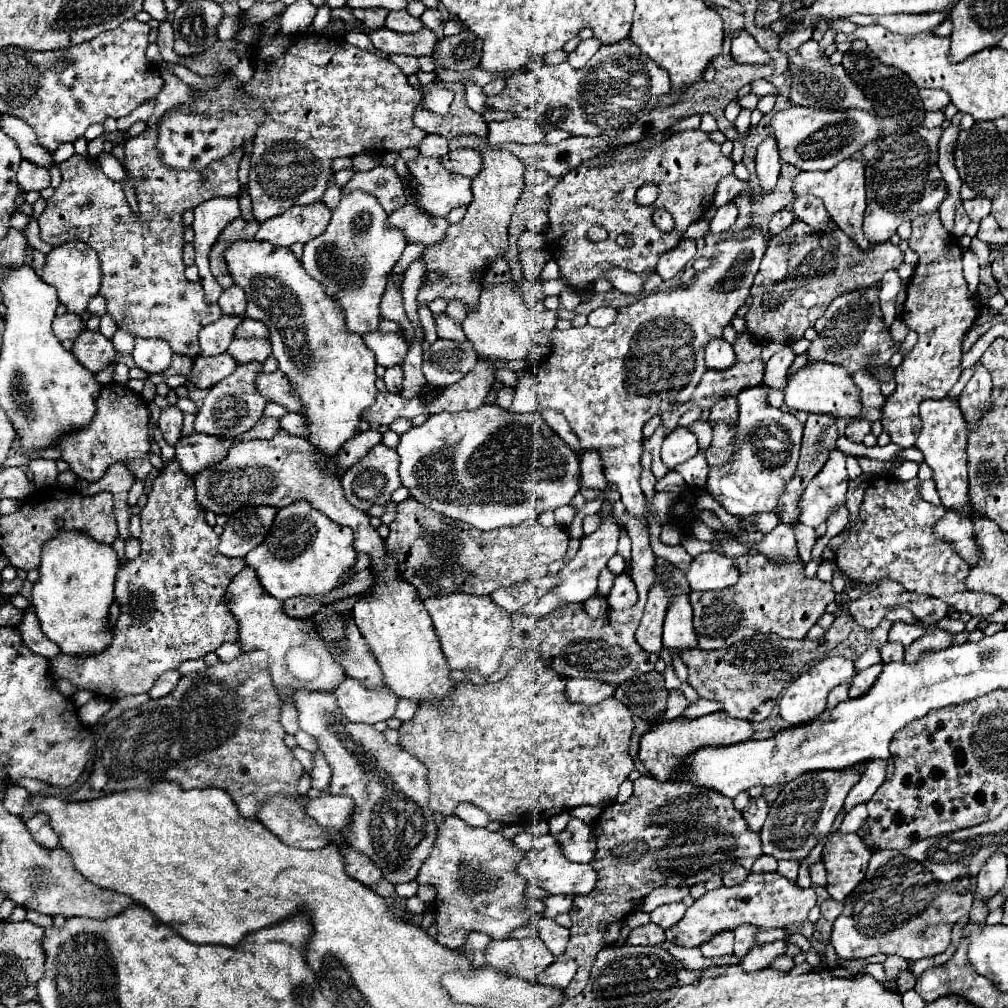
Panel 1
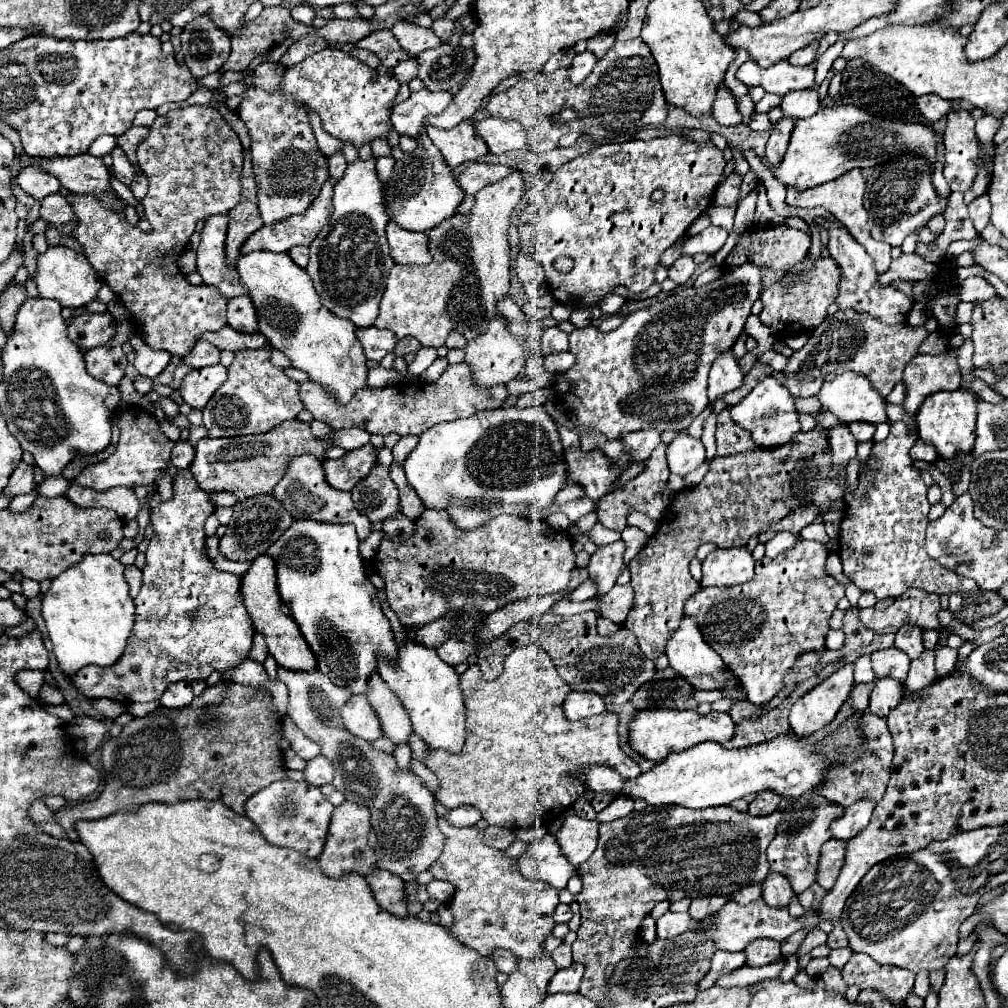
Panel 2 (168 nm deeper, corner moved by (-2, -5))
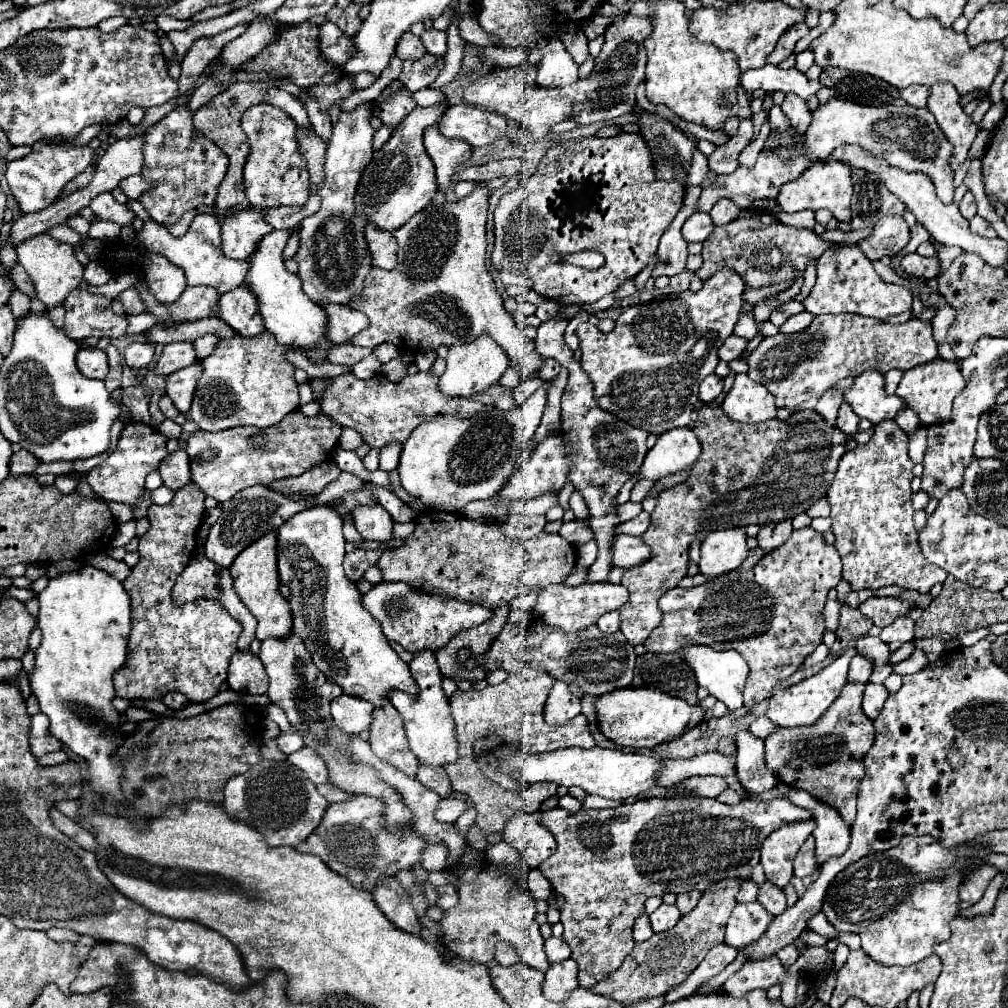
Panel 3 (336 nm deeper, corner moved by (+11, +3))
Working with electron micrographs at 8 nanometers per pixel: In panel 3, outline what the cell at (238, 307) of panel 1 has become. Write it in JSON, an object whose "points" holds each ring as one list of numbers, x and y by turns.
{"points":[[238,287,234,291,220,295,218,309,218,317,244,337,254,337,266,331,262,317,258,313,256,297,246,287]]}

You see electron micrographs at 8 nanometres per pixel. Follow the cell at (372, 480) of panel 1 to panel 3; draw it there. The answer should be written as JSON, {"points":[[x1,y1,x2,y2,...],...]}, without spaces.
{"points":[[374,503,374,507,358,507,358,511,354,511,354,523,364,539,372,541,392,539,394,521,380,503]]}

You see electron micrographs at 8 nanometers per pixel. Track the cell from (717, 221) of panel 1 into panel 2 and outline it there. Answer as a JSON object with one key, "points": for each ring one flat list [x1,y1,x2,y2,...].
{"points":[[709,225,705,231,701,231,695,237,689,237,683,243,683,255,697,255,697,253,713,255,725,245,725,241,727,241,727,231,721,227]]}

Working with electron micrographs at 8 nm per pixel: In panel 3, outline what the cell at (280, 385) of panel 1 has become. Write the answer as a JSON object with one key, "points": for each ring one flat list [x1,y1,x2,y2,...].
{"points":[[420,371,416,375,406,375,402,381,392,383,388,377,378,375,372,379,358,379,356,375,340,375,326,381,326,389,316,399,320,411,332,417,338,425,358,431,370,447,382,449,390,441,406,441,408,435,424,421,438,413,452,413,460,417,470,417,478,411,490,409,512,409,514,397,512,389,496,383,494,387,482,391,482,395,472,395,470,399,448,397,438,391,438,375,432,371]]}

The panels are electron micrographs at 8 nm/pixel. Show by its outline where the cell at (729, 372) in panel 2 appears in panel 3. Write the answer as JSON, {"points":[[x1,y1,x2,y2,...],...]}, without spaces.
{"points":[[714,373,714,375,708,375,702,381,702,387,700,387,698,397,700,397,702,403,710,403,712,399,716,399,722,393,722,389,724,389,724,379]]}

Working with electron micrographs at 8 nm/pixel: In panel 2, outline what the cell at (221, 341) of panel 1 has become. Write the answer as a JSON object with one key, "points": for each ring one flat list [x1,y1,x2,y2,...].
{"points":[[197,341,195,347,183,357,183,363,193,367,193,369,201,369,201,367,209,367,219,363,219,349,211,347,207,341]]}

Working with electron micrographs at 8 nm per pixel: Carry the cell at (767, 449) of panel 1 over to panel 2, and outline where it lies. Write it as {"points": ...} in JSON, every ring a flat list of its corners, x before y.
{"points":[[765,377,741,403,733,405,729,411,731,411,731,419,739,427,745,427,747,431,751,431,755,443,767,449,775,449,787,443,791,435,795,435,801,429,799,419,797,419,799,413,795,409,795,399,775,377]]}

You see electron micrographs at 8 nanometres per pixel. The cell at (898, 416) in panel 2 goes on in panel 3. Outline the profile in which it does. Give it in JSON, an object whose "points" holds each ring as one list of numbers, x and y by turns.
{"points":[[908,407,906,409,902,409,898,415,896,415,896,419,894,419,906,433,912,433,914,429,918,429,920,427,920,421,918,421,918,415,914,413,914,411,910,411]]}

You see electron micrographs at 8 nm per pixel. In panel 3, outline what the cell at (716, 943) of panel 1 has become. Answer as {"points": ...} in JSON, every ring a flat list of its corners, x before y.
{"points":[[726,943,712,947,710,953,704,957,704,961,696,967,696,971,692,971,692,975,682,985,678,985,666,993,666,1001,672,1003,674,999,682,999,682,997,698,991,704,983,708,983,712,977,716,977,720,971,724,971,726,965,730,965,734,961,736,953,738,951]]}

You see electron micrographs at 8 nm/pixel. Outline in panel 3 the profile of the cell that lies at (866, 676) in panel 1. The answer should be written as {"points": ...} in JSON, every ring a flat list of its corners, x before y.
{"points":[[866,683,864,689,864,701,862,701,862,709,870,719,878,717,878,711,882,711,884,701,888,699,888,691,884,685,874,685,874,683]]}

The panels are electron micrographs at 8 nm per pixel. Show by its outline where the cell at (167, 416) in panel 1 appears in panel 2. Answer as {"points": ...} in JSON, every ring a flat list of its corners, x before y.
{"points":[[177,441,175,447,173,447,173,455,171,455,171,463,177,471,183,471,183,469,189,469,191,467,191,461,193,461,193,447,187,443,187,441]]}

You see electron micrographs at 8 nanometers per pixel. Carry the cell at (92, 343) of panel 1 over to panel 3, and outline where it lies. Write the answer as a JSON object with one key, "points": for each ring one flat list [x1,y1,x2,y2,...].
{"points":[[80,349,76,363,80,373,90,379,104,379,108,373,108,357,102,349]]}

